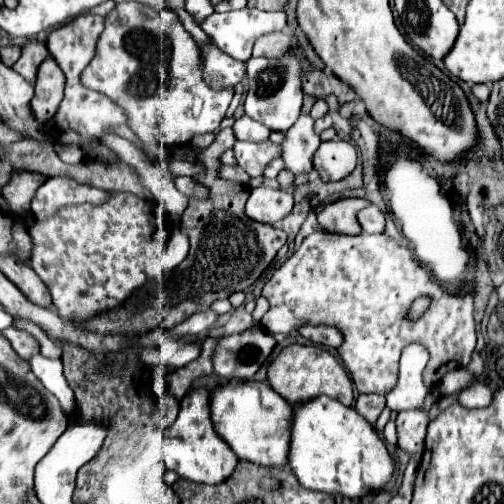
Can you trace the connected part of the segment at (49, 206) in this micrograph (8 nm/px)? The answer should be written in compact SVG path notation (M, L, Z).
M49 178L35 194L31 202L31 210L35 218L47 218L51 216L57 208L69 206L69 204L103 204L107 200L107 192L95 186L79 184L71 178Z

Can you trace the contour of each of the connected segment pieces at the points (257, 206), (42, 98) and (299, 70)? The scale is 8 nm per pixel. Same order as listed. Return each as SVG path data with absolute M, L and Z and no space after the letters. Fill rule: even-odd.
M269 186L253 188L247 200L247 216L263 224L277 224L291 212L291 208L293 208L293 194Z
M49 56L39 66L37 78L35 78L35 98L31 100L31 108L35 118L45 124L55 116L61 100L63 100L63 88L65 88L65 76L57 62Z
M301 48L289 50L281 58L249 58L247 60L249 90L245 98L245 114L271 130L287 132L299 118L303 106L301 76L305 72L305 64L307 58L301 54Z

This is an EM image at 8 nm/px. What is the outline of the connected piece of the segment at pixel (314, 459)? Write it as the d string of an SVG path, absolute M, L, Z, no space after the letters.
M317 396L299 402L293 408L289 466L299 484L313 492L343 494L363 498L369 490L385 486L393 474L395 462L373 426L351 406L339 404L329 396Z

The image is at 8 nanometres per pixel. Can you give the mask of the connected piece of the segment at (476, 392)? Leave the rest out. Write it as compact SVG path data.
M477 382L473 388L467 388L457 398L459 402L471 402L471 408L487 408L493 400L493 390L485 382Z

